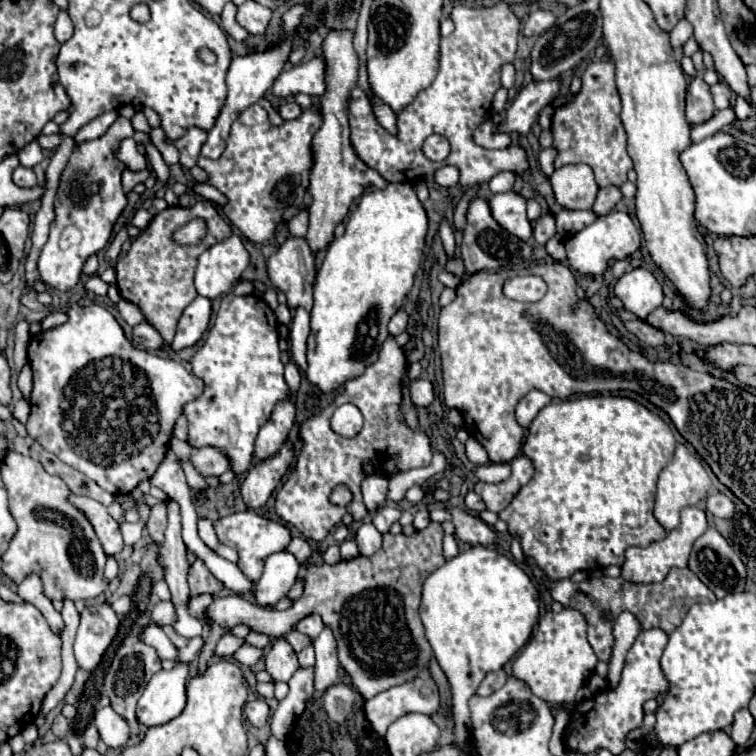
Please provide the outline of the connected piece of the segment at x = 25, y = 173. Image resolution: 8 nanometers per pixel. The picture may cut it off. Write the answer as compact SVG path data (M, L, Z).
M17 166L15 172L13 172L13 182L17 186L25 186L25 188L31 188L37 184L37 178L35 178L35 172L31 168L25 168L25 166Z

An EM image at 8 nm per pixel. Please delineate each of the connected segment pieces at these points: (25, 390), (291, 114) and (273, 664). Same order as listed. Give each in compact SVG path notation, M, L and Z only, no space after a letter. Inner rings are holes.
M25 364L23 370L21 370L21 374L19 374L19 378L17 378L17 388L21 390L21 394L23 394L25 400L31 398L31 384L33 384L31 382L31 366Z
M283 102L277 112L279 112L279 116L283 120L293 120L293 118L297 118L301 114L301 106L297 102Z
M277 638L271 644L271 650L265 654L265 668L273 680L287 682L299 668L297 654L285 638Z

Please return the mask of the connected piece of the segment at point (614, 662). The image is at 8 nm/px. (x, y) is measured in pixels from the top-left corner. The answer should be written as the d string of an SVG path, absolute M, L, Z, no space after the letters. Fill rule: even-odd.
M621 612L617 616L617 620L613 624L615 644L613 644L613 652L611 652L611 660L609 660L609 674L607 674L607 682L611 686L615 686L619 682L619 674L625 664L625 654L631 648L631 644L635 642L639 630L641 630L641 624L631 612Z

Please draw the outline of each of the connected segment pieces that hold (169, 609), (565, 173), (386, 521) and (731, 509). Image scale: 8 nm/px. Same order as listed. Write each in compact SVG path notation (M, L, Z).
M159 602L159 604L153 606L153 610L151 610L151 624L155 624L155 626L173 624L173 620L175 620L173 604L169 604L169 602Z
M571 164L557 168L549 178L557 202L567 210L589 210L595 202L599 186L587 164Z
M385 504L385 506L377 508L377 512L373 514L373 526L375 526L381 534L385 534L385 532L389 532L389 526L399 520L399 516L401 516L401 510L399 510L397 506Z
M713 494L707 498L707 510L719 518L731 518L735 514L735 504L725 494Z

